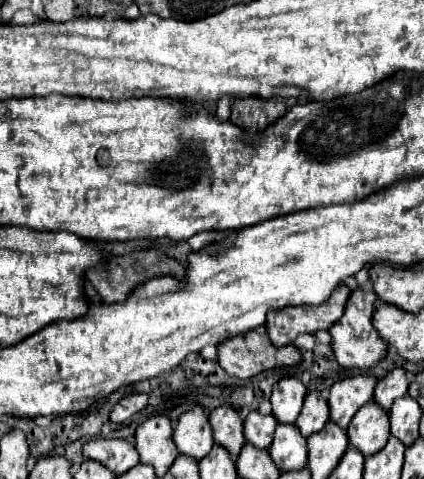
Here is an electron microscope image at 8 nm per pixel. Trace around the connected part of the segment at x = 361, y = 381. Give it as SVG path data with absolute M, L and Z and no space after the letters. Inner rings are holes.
M361 373L355 377L345 377L331 387L329 395L329 409L331 419L341 427L347 429L353 415L363 407L365 401L373 399L377 379L371 373Z

